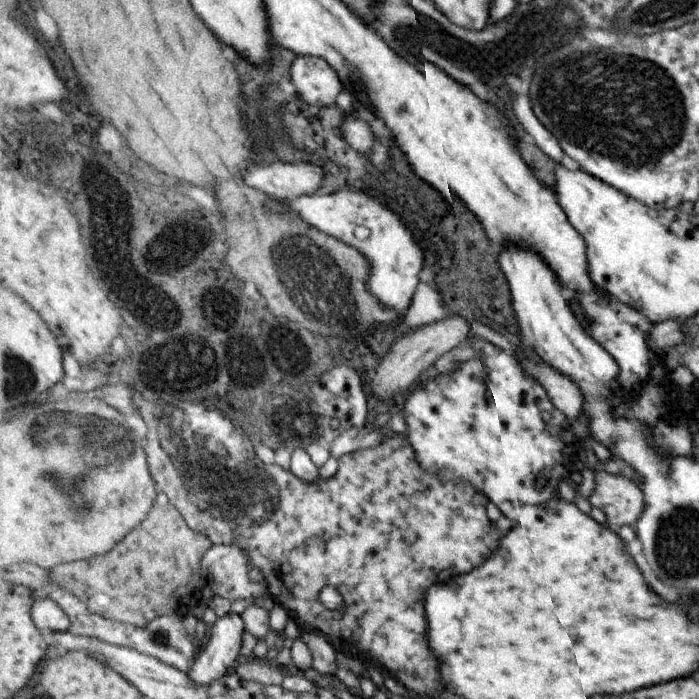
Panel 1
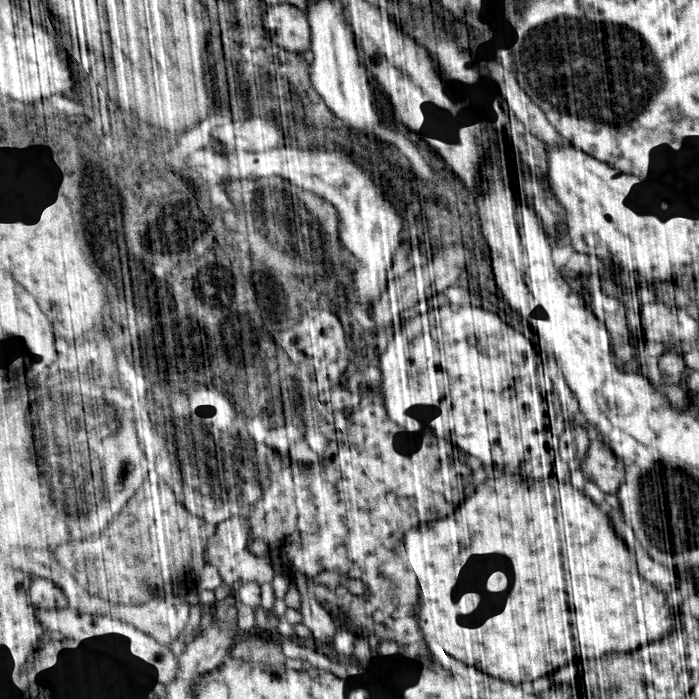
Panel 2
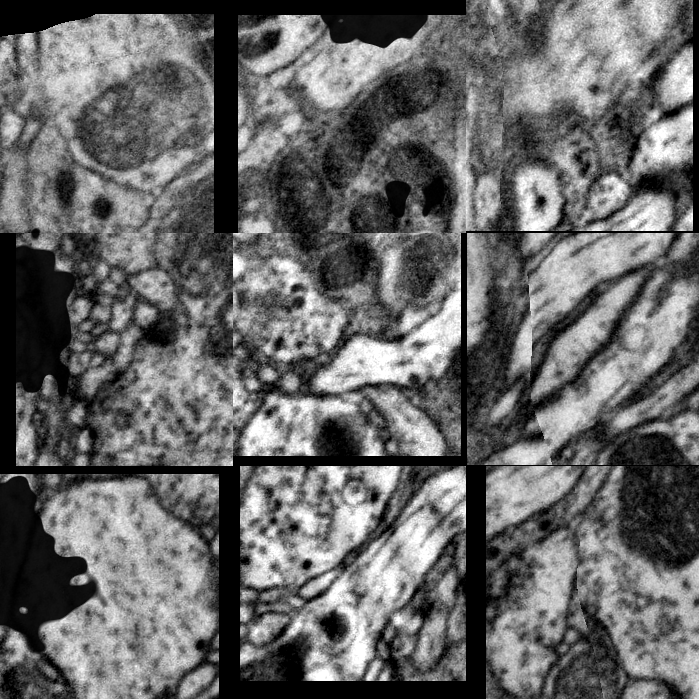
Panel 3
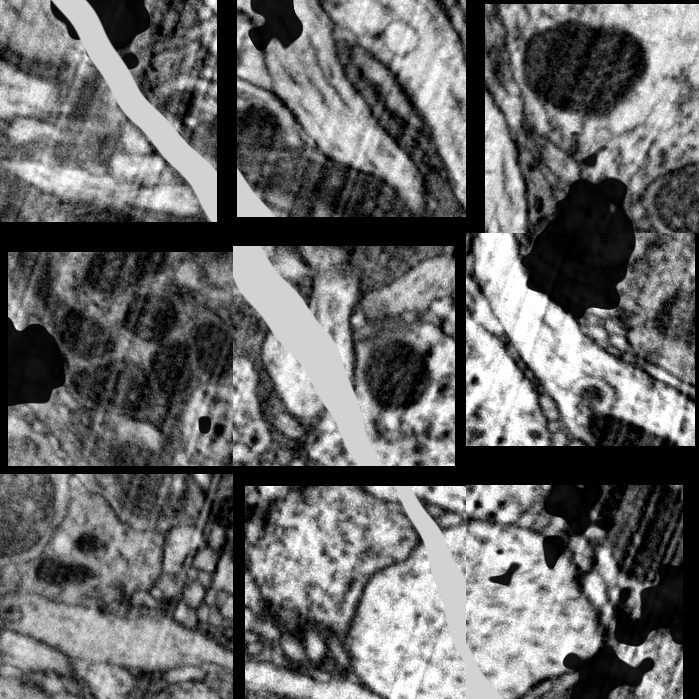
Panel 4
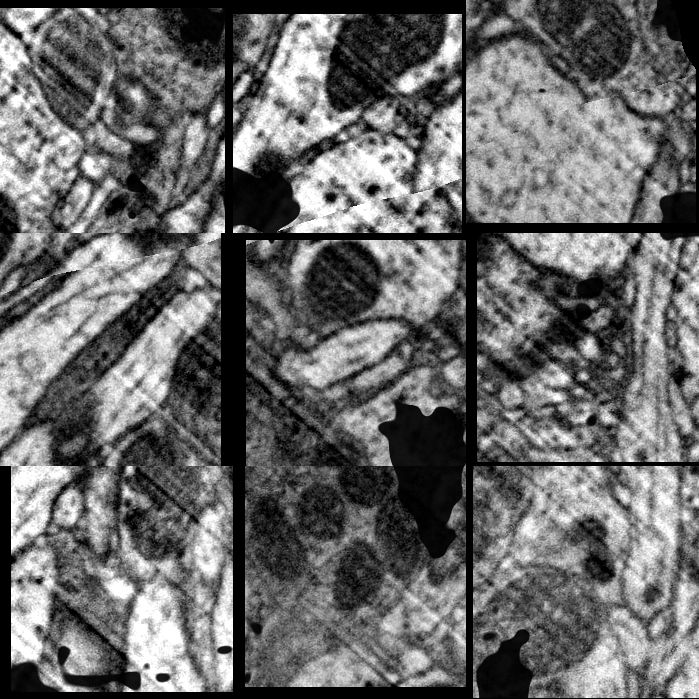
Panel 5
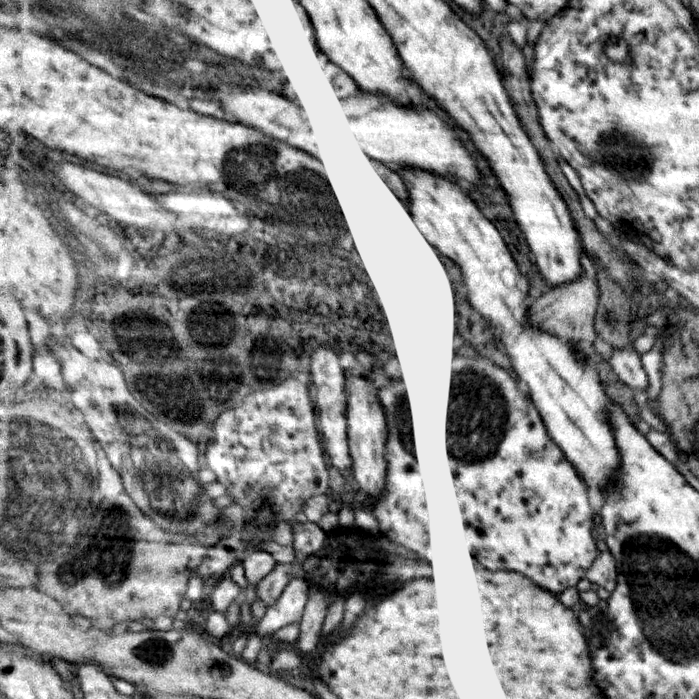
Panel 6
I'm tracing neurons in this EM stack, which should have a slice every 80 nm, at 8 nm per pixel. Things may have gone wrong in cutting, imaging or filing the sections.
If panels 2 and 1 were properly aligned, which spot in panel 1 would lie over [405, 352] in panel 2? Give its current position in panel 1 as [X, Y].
[421, 401]

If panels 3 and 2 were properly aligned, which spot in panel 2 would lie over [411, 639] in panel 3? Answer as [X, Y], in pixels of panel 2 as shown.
[644, 332]

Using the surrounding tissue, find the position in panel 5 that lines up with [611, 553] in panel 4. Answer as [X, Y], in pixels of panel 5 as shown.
[425, 55]

